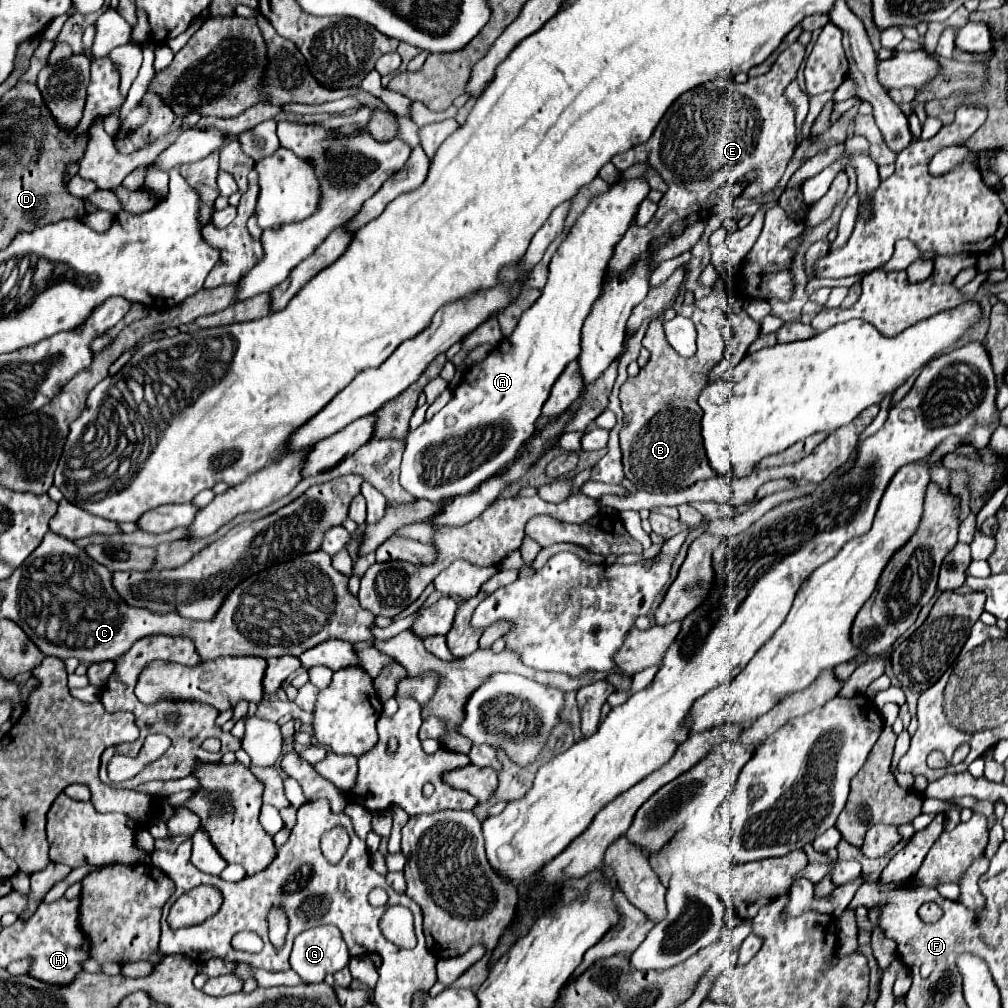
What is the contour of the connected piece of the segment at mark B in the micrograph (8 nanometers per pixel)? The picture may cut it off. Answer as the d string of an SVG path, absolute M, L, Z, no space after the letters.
M657 317L649 323L643 347L651 353L649 363L635 377L629 377L619 393L625 413L625 425L619 433L625 477L633 477L635 485L673 485L675 491L685 487L687 475L693 483L717 477L703 453L699 429L703 409L697 399L709 381L709 371L717 365L717 359L723 359L723 339L717 339L705 325L697 323L697 353L693 357L681 357L669 345L663 319Z

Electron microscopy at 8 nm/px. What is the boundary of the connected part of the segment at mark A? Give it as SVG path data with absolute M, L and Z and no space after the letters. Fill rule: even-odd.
M631 179L625 183L615 183L607 193L589 203L589 207L571 227L571 235L559 245L557 253L553 255L541 297L521 315L515 331L501 341L499 347L503 347L503 353L499 349L493 349L485 357L485 361L479 361L479 365L467 369L463 381L453 391L451 401L441 411L437 411L431 421L425 421L409 433L401 461L401 487L407 493L411 493L415 499L429 499L435 503L455 499L473 493L485 479L493 477L515 459L523 441L529 439L535 431L535 421L541 415L541 407L547 401L553 383L559 379L563 369L579 357L579 333L587 313L591 311L591 305L603 291L607 261L613 253L615 243L631 225L635 211L647 197L647 193L647 181Z

